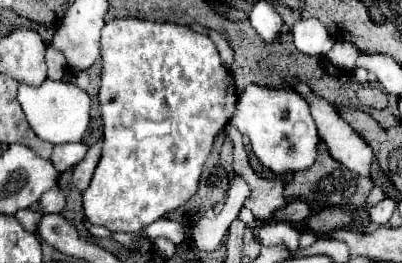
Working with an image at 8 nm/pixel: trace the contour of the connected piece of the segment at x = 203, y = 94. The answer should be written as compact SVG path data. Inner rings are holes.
M122 18L122 20L106 22L104 32L102 32L102 60L104 60L102 62L104 68L102 68L102 84L100 84L98 96L100 96L100 104L102 104L100 108L102 108L102 122L104 122L104 150L102 150L98 168L94 172L94 178L84 192L84 212L86 212L86 218L90 220L90 224L94 224L94 226L104 226L114 232L138 232L138 230L146 228L148 224L152 224L154 220L164 218L168 212L176 210L178 206L182 206L184 202L188 202L192 198L192 194L198 188L202 166L212 150L214 136L228 124L228 120L234 112L236 88L234 88L232 76L226 72L226 68L220 62L214 42L208 36L194 32L188 26L180 26L180 24L172 24L172 22L148 22L148 20L138 20L138 18Z

